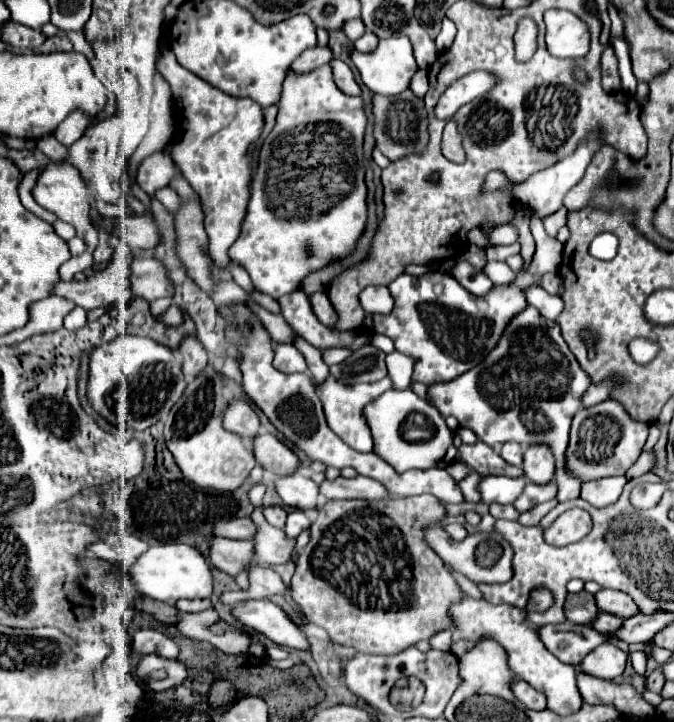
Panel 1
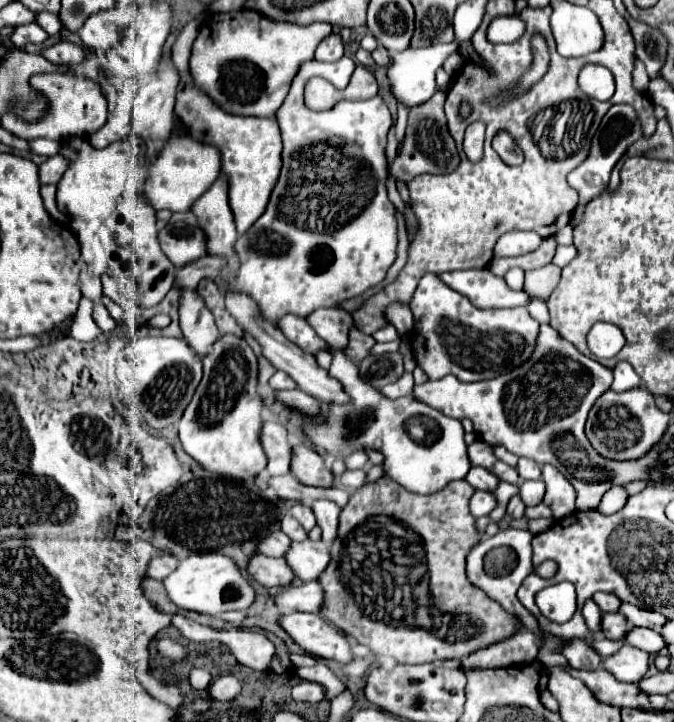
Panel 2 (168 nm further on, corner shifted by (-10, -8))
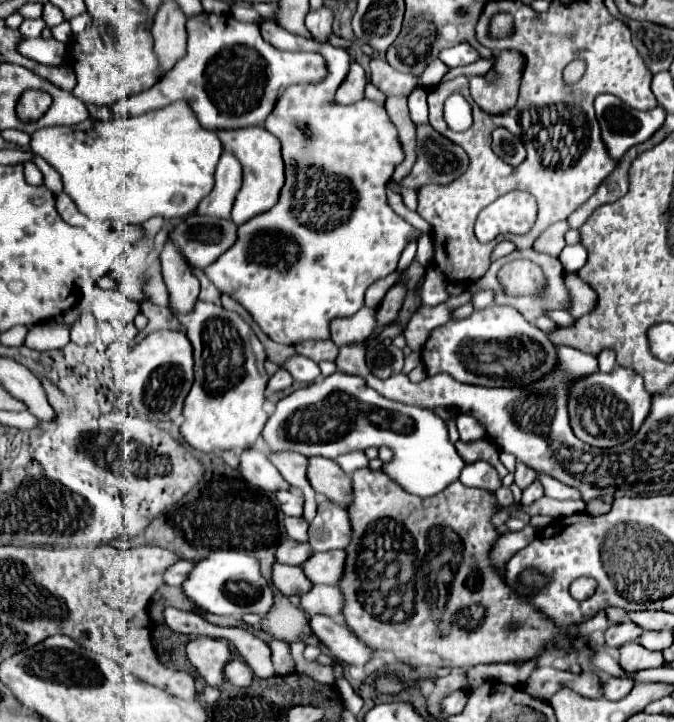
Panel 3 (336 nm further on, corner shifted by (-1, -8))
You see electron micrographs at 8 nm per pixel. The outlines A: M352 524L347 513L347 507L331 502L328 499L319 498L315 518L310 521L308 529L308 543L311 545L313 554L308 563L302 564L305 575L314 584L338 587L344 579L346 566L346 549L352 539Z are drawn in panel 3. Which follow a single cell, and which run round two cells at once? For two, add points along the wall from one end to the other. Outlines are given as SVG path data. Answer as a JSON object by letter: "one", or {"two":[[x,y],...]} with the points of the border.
{"A":{"two":[[345,549],[335,548],[326,551],[313,551]]}}

